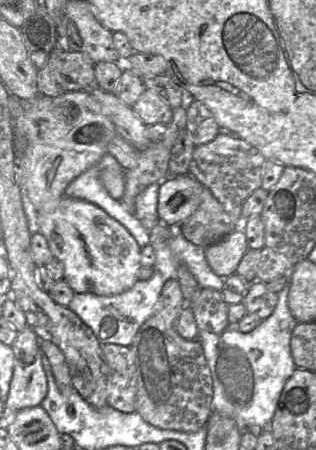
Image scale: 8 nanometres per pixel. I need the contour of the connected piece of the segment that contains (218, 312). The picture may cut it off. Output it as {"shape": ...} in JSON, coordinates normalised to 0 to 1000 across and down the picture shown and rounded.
{"shape":[[[636,640],[617,669],[601,671],[630,736],[693,742],[718,731],[722,676],[699,647],[671,640]]]}

